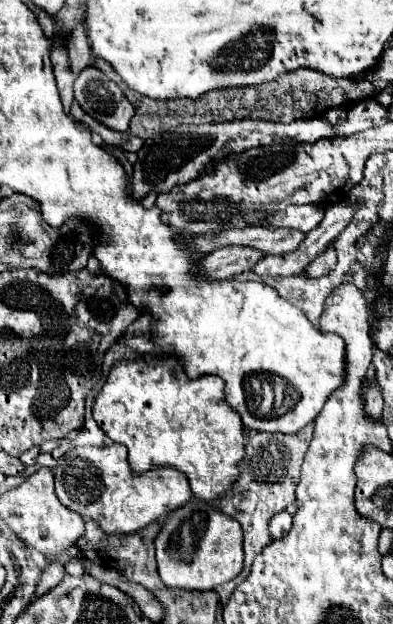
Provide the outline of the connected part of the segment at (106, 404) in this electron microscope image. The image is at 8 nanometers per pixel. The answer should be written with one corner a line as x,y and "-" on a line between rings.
158,356
158,358
150,360
150,362
146,362
146,360
122,360
122,362
116,362
110,368
108,380
104,382
102,390
94,398
92,414
94,414
96,424
104,430
104,434
108,438
112,438
114,442
120,442
120,444
124,444
128,448
128,462
130,462
130,466
132,466
134,472
146,472
146,470
150,470
150,464
154,464
154,466
174,466
176,470
180,470
180,472
184,472
188,476
190,488
192,488
194,496
208,502
208,500
220,498
222,492
226,492
226,488
230,488
230,484
234,484
234,480
238,478
236,464
244,456
244,426
242,426
240,416
224,402
224,394
222,394
224,384
222,384
222,378
218,378
218,376
200,376
198,380
190,380
186,376
186,372
182,370
182,364
178,364
178,362
180,360
174,358
174,356

